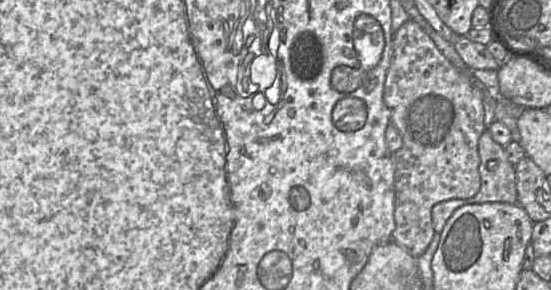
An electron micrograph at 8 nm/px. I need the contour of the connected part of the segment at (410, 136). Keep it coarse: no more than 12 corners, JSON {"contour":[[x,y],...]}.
{"contour":[[408,19],[383,99],[392,240],[418,258],[433,206],[480,189],[483,87]]}

